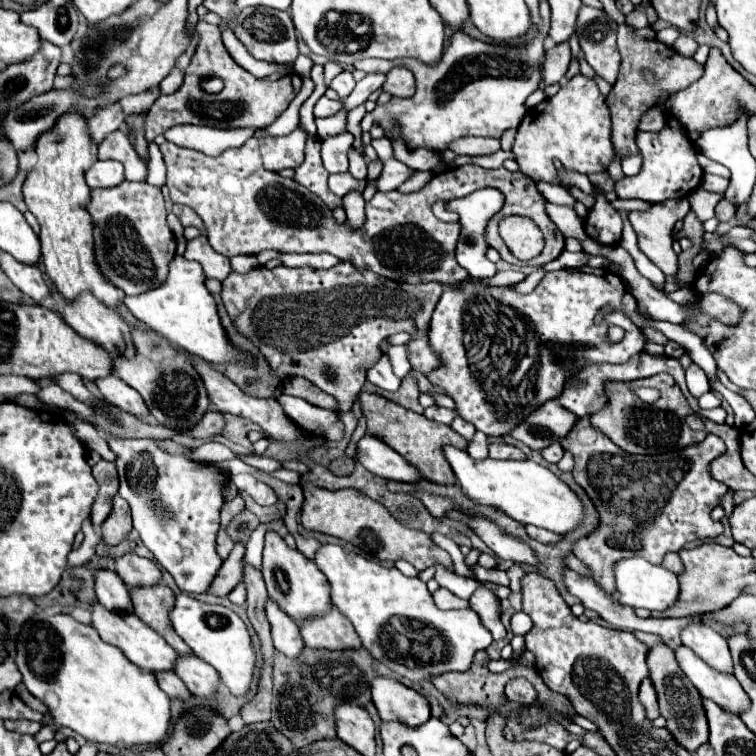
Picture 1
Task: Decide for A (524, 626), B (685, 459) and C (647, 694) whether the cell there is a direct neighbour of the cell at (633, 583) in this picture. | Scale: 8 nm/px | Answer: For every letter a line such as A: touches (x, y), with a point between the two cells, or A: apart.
A: apart
B: touches (616, 564)
C: apart

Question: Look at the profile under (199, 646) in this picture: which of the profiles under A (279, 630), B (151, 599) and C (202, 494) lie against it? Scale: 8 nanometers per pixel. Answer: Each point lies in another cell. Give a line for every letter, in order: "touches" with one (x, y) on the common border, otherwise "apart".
A: apart
B: touches (175, 630)
C: touches (188, 593)

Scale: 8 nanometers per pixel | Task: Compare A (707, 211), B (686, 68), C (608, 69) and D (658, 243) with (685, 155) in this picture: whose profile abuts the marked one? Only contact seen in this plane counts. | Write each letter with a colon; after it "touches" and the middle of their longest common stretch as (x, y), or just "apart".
A: touches (691, 191)
B: touches (635, 143)
C: apart
D: touches (669, 198)

